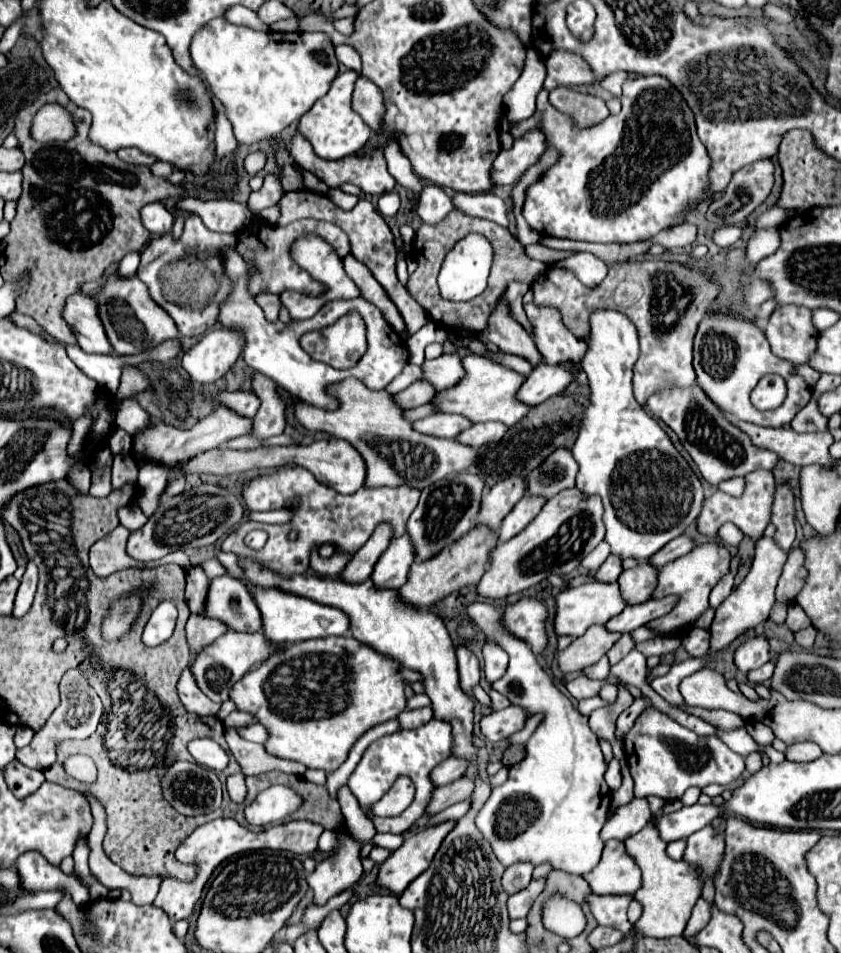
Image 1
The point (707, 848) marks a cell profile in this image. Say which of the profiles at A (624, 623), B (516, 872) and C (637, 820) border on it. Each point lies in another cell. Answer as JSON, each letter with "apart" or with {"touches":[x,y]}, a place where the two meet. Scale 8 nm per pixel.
{"A":"apart","B":"apart","C":"apart"}

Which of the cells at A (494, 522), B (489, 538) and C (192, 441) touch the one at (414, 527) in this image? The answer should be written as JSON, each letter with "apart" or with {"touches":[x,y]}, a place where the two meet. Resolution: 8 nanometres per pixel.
{"A":{"touches":[480,506]},"B":{"touches":[446,546]},"C":"apart"}

